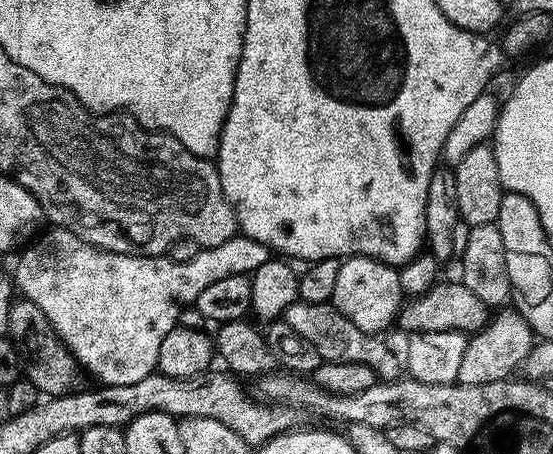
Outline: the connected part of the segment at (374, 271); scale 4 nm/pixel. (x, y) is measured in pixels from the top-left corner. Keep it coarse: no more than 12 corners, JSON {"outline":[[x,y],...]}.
{"outline":[[371,256],[339,263],[332,303],[382,334],[403,302],[400,272]]}

